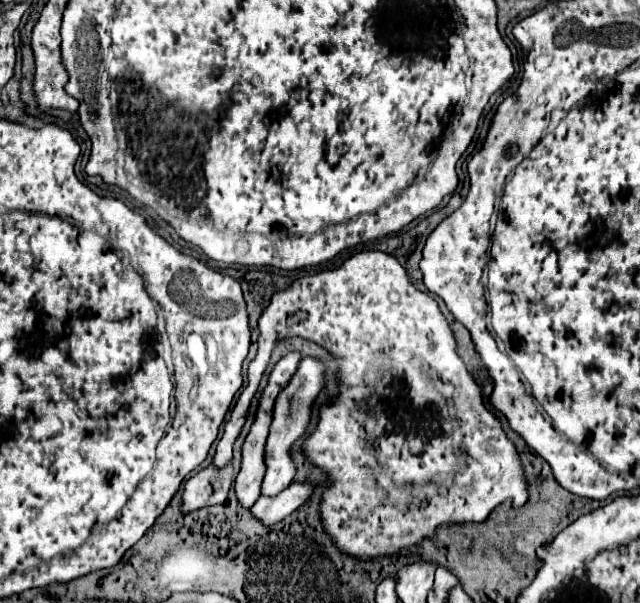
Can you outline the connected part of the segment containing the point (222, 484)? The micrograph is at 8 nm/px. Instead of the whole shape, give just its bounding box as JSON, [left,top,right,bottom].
[180,464,234,514]

